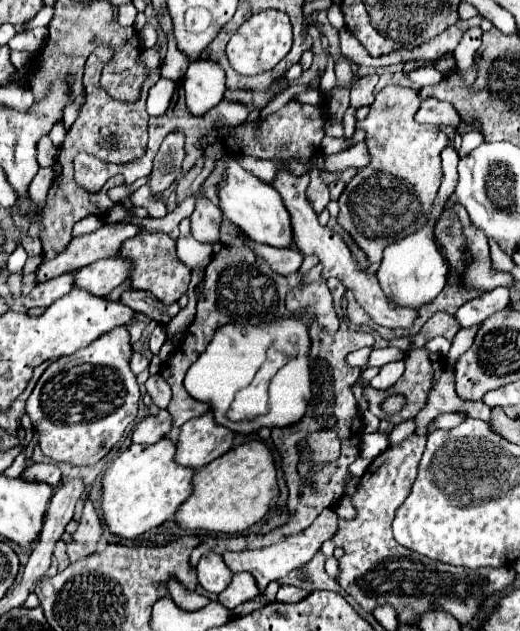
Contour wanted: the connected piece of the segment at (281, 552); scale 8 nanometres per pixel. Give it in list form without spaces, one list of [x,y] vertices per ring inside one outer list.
[[[331,507],[323,509],[321,515],[301,533],[293,535],[293,537],[287,537],[285,541],[277,543],[277,545],[269,545],[269,547],[263,547],[263,549],[255,549],[255,551],[241,551],[241,553],[225,553],[223,555],[223,561],[225,565],[231,569],[231,573],[241,573],[241,571],[247,571],[255,577],[257,581],[257,587],[259,591],[263,593],[265,587],[269,585],[269,581],[275,581],[275,579],[281,579],[285,575],[289,575],[293,569],[299,569],[303,567],[307,561],[313,559],[313,555],[321,549],[321,545],[329,539],[333,539],[337,531],[337,515]]]

